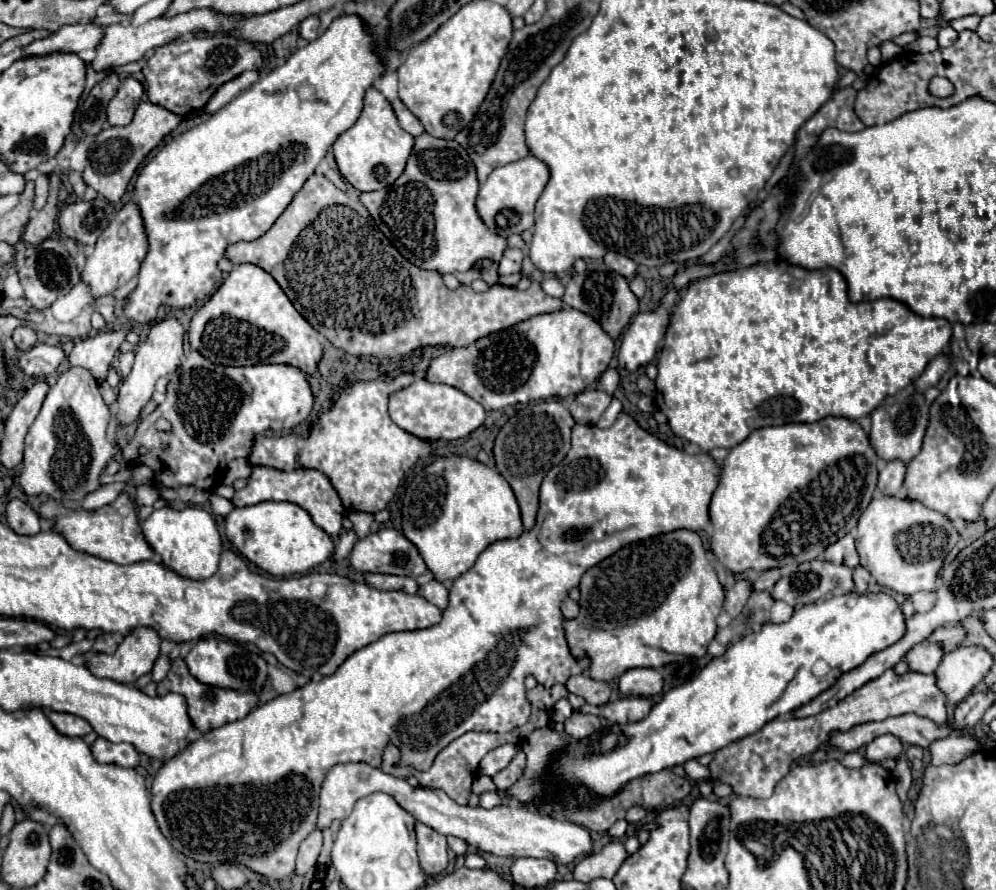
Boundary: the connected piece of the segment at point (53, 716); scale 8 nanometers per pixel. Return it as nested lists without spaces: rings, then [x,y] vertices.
[[[48,711],[44,713],[50,723],[56,727],[56,731],[60,735],[66,735],[66,737],[84,737],[92,731],[90,723],[80,719],[80,717],[74,717],[74,715],[68,715],[68,713],[54,713],[54,711]]]

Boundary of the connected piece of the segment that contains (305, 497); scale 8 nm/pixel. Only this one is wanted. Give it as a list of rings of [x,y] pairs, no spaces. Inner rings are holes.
[[[254,467],[250,481],[244,489],[236,491],[232,497],[234,507],[248,507],[248,505],[256,505],[262,501],[290,501],[300,505],[304,511],[308,511],[308,515],[312,517],[312,521],[324,529],[332,539],[336,539],[340,535],[342,529],[342,517],[344,517],[344,507],[342,501],[336,493],[336,489],[332,487],[330,479],[316,469],[296,469],[296,471],[280,471],[274,467]]]

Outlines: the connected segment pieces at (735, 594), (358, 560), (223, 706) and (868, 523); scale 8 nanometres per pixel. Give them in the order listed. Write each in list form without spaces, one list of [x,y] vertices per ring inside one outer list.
[[[738,581],[730,591],[726,591],[724,609],[726,609],[726,613],[728,613],[732,619],[740,615],[742,607],[744,607],[748,595],[750,595],[750,591],[752,591],[752,587],[750,587],[748,581]]]
[[[380,529],[376,533],[368,533],[366,537],[358,539],[350,551],[348,563],[358,573],[390,573],[390,575],[418,577],[428,571],[422,557],[416,551],[416,547],[402,533],[398,533],[394,529]]]
[[[182,659],[172,661],[172,667],[166,675],[166,681],[162,679],[160,683],[156,683],[156,687],[158,687],[158,695],[166,695],[170,691],[180,693],[188,703],[188,715],[190,715],[194,727],[202,733],[206,733],[210,729],[216,729],[216,727],[222,727],[224,723],[230,723],[230,721],[236,721],[236,719],[244,719],[252,711],[252,707],[256,707],[256,701],[258,701],[258,697],[254,693],[236,693],[236,691],[230,691],[230,689],[208,687],[208,685],[196,681],[190,675],[190,671],[188,671],[188,667]]]
[[[878,497],[864,509],[856,527],[856,551],[860,565],[882,585],[902,595],[934,591],[944,557],[958,541],[958,531],[950,519],[926,509],[918,501],[898,497]]]

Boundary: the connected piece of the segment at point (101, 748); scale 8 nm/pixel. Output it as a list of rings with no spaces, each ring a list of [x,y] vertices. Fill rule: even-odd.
[[[102,737],[92,745],[92,755],[98,763],[114,763],[120,767],[136,767],[140,761],[138,751],[130,743],[112,743]]]

